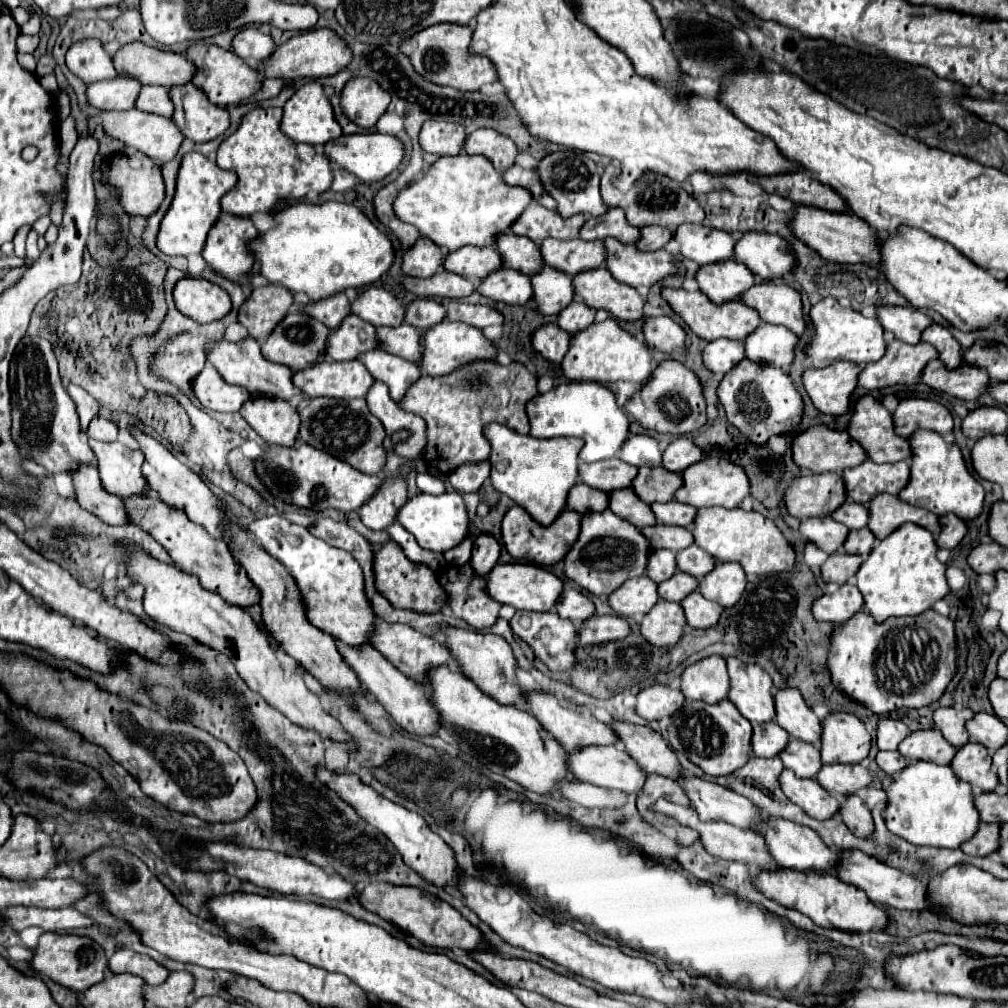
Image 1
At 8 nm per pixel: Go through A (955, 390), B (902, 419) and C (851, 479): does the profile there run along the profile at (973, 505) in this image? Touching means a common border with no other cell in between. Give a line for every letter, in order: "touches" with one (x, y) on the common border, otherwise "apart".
A: apart
B: touches (926, 430)
C: touches (907, 480)

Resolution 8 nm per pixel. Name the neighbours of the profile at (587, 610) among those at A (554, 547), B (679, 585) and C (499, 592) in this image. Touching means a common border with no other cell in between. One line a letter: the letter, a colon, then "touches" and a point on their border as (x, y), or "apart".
A: apart
B: apart
C: touches (557, 598)

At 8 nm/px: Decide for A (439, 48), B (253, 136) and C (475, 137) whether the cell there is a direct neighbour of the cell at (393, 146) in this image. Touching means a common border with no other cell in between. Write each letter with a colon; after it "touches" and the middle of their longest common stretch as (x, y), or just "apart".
A: apart
B: touches (327, 157)
C: apart

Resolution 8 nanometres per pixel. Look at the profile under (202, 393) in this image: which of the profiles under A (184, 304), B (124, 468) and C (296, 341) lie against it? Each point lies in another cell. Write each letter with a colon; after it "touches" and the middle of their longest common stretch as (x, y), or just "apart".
A: apart
B: apart
C: apart

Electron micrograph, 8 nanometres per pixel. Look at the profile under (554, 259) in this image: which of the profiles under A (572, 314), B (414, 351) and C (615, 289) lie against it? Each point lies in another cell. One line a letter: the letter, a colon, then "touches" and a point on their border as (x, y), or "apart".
A: apart
B: apart
C: touches (588, 269)

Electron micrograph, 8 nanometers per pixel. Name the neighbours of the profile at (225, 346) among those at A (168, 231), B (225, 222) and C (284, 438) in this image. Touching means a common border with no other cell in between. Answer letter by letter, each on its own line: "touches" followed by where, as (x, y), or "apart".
A: apart
B: apart
C: touches (269, 396)

